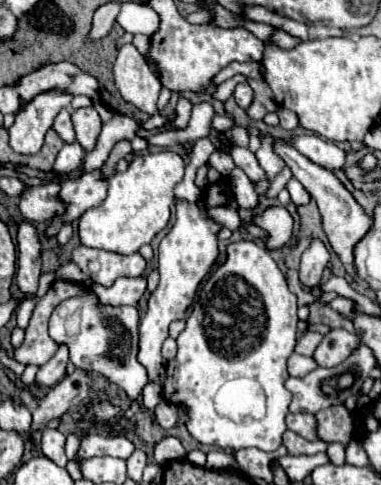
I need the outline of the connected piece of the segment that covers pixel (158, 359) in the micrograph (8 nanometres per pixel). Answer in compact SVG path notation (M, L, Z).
M179 200L177 202L177 220L169 234L159 244L159 286L153 290L149 302L147 302L147 314L139 324L139 362L145 366L149 380L165 386L167 380L167 360L161 356L161 346L165 338L169 336L169 324L173 320L185 318L185 312L189 304L193 302L193 296L197 292L197 286L213 266L217 258L217 232L219 224L211 222L195 204Z

